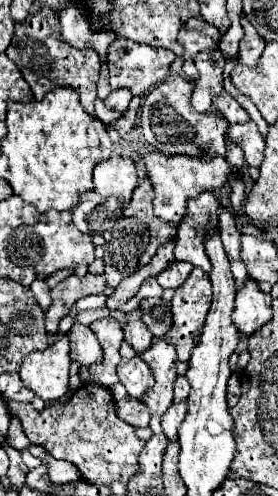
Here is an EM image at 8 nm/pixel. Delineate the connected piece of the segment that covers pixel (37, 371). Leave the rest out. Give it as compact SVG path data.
M63 336L45 352L31 352L23 358L19 376L45 402L59 400L67 392L69 382L69 338Z

